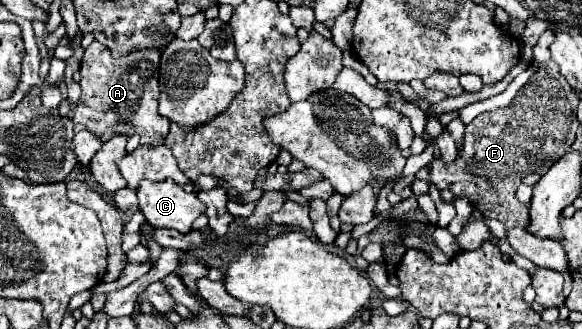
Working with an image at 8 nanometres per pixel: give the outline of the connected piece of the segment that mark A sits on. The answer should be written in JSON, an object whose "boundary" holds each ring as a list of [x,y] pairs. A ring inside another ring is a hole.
{"boundary":[[[98,41],[86,49],[80,65],[82,97],[74,109],[74,123],[82,123],[88,131],[96,133],[102,141],[112,135],[140,135],[142,145],[160,145],[170,129],[170,121],[158,113],[158,73],[162,49],[142,49],[114,59],[110,49]]]}

